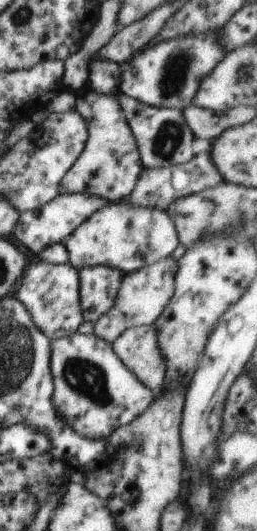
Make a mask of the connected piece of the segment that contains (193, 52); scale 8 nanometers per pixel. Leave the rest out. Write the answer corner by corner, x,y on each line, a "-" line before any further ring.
220,29
202,36
186,36
161,42
139,53
131,59
130,66
123,69
118,85
121,93
154,108
184,110
191,105
202,79
209,77
214,67
227,55
215,43

